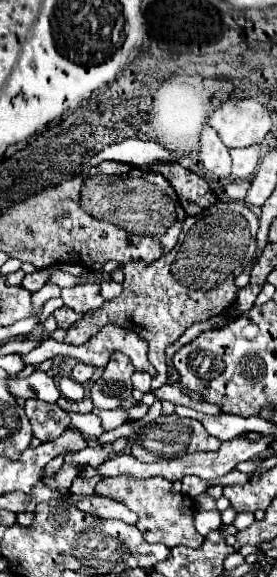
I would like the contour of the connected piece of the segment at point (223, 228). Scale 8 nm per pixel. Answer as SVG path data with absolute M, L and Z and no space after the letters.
M217 200L215 204L205 208L203 212L199 212L195 216L187 216L183 222L183 232L181 232L175 248L151 264L145 264L141 260L139 262L125 262L121 266L123 274L125 274L123 292L117 298L107 300L103 308L91 312L91 314L83 314L83 318L77 320L67 330L65 342L75 344L75 346L85 344L91 336L95 336L107 324L117 324L117 326L135 330L139 336L143 336L149 342L149 362L157 370L157 374L151 382L151 392L165 386L167 384L165 348L175 344L179 340L179 336L191 324L209 320L211 316L217 316L235 304L237 290L239 290L235 286L235 278L253 262L253 256L257 250L257 238L255 238L257 230L259 230L259 218L253 214L253 210L249 206L245 206L245 202L237 202L237 200L229 200L229 202Z

